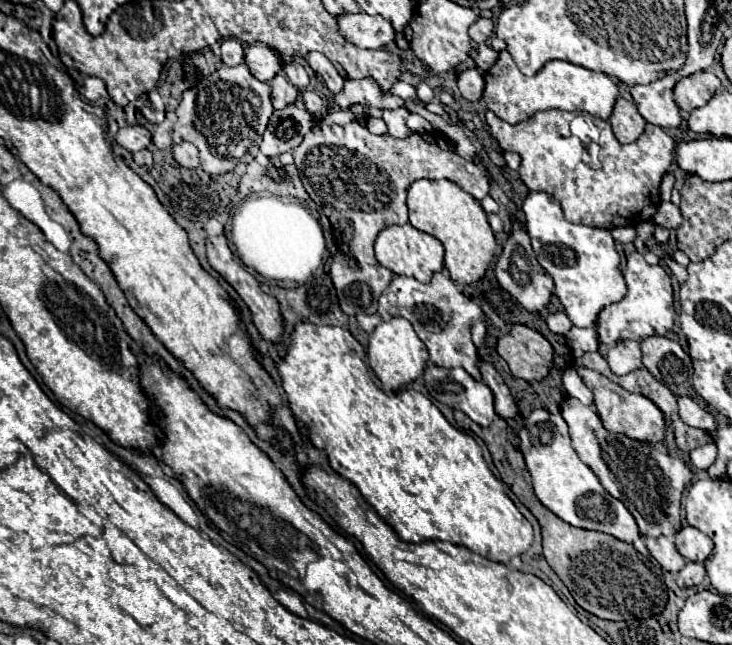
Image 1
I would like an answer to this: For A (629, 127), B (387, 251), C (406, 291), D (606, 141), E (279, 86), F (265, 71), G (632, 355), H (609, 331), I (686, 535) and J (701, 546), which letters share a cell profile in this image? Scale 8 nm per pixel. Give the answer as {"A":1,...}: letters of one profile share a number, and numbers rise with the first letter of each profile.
{"A":1,"B":2,"C":3,"D":4,"E":5,"F":6,"G":7,"H":8,"I":9,"J":9}

